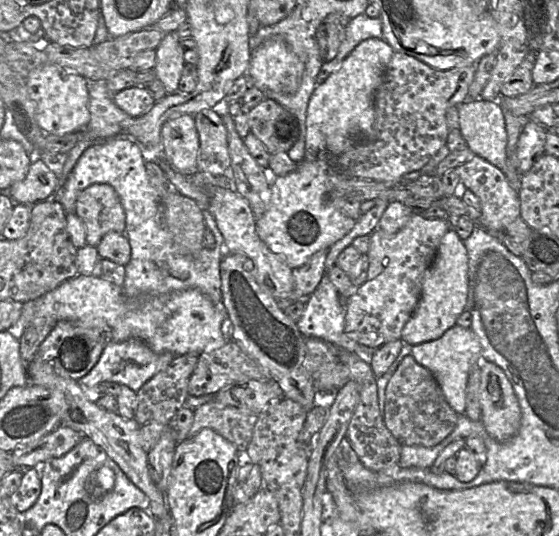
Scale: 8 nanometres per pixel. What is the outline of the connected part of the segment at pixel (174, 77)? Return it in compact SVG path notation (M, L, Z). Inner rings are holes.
M176 31L164 34L162 42L156 49L156 65L153 69L167 94L179 92L179 82L185 64L183 49Z

